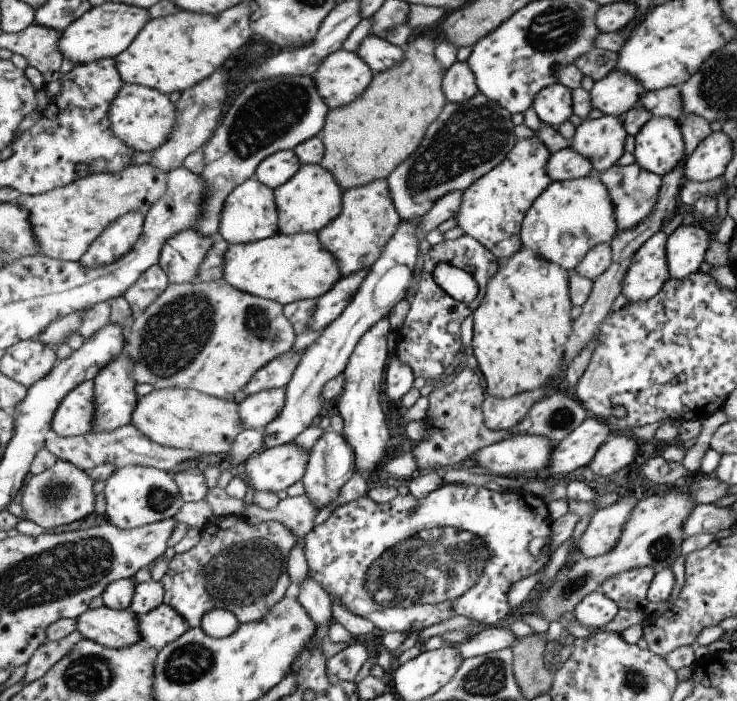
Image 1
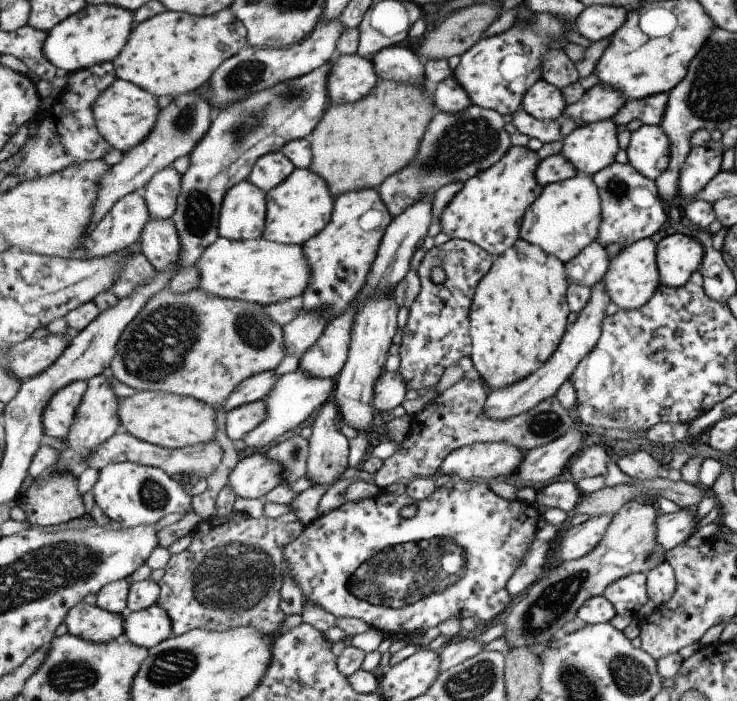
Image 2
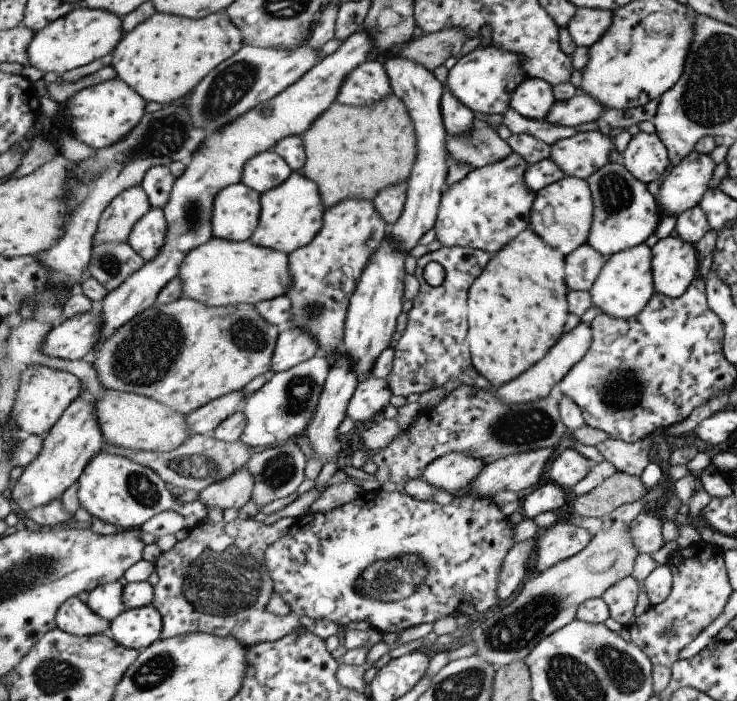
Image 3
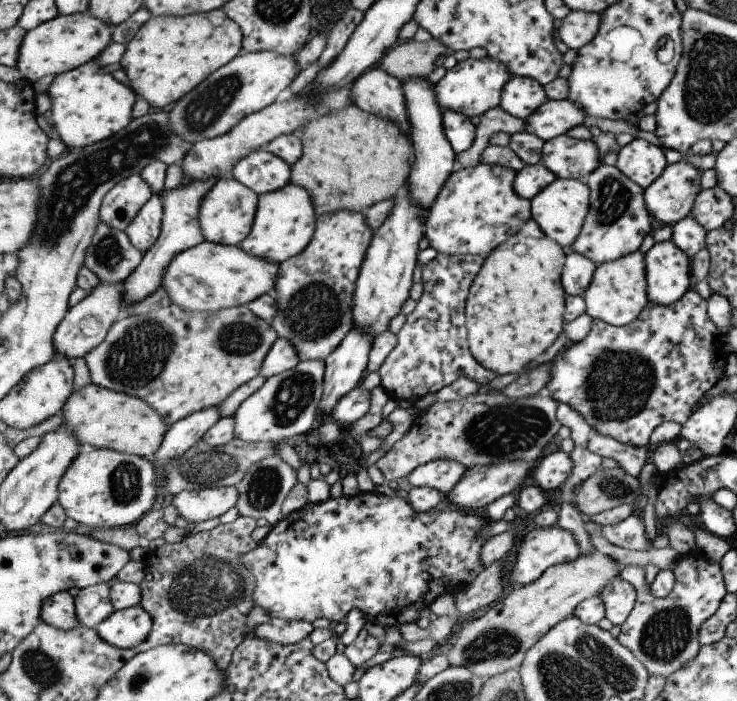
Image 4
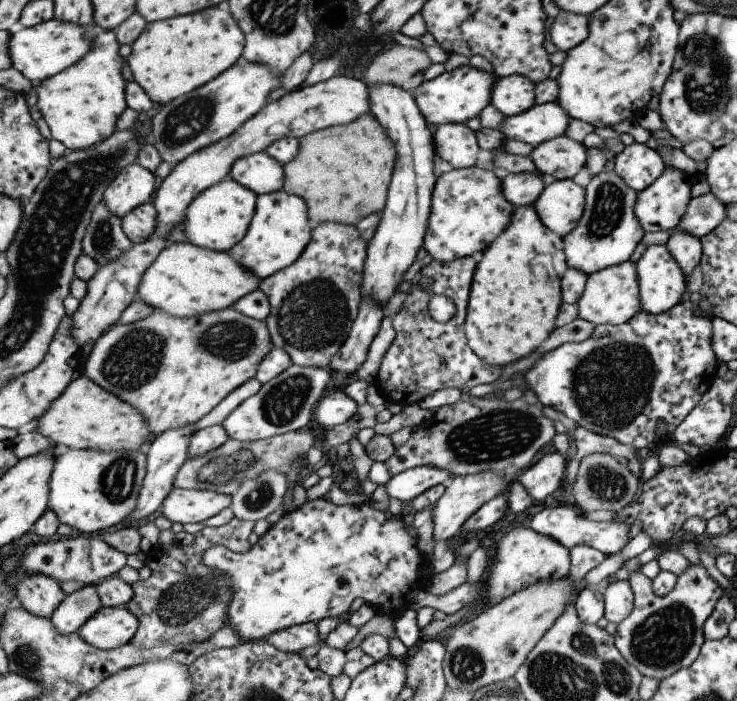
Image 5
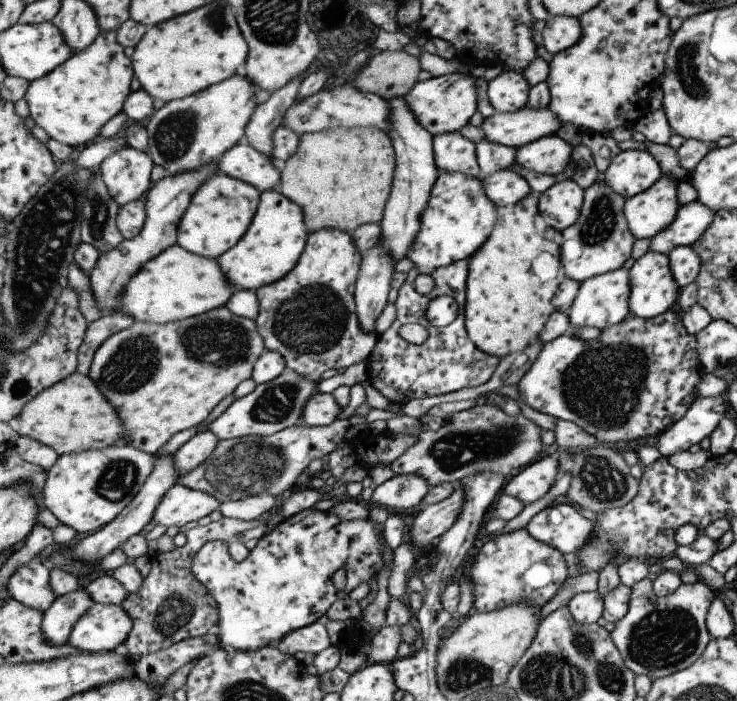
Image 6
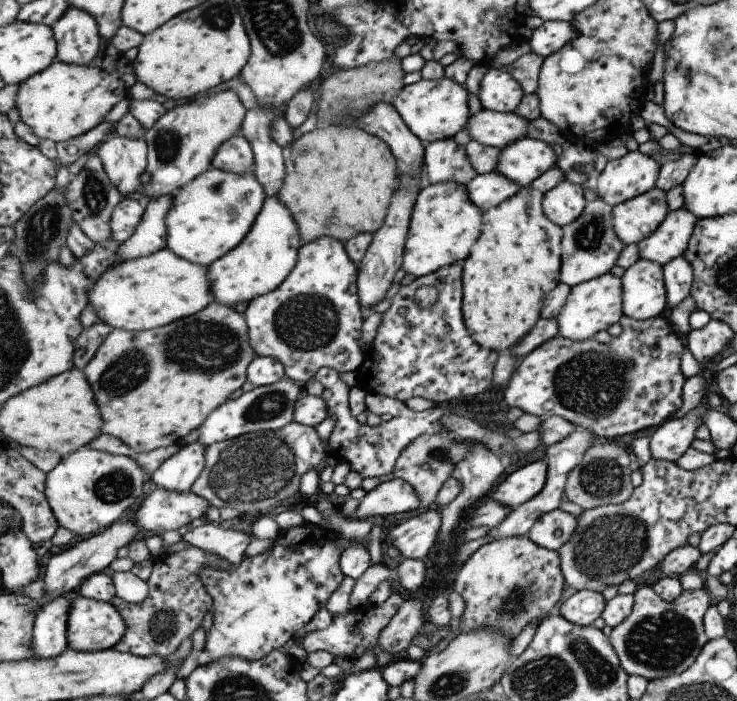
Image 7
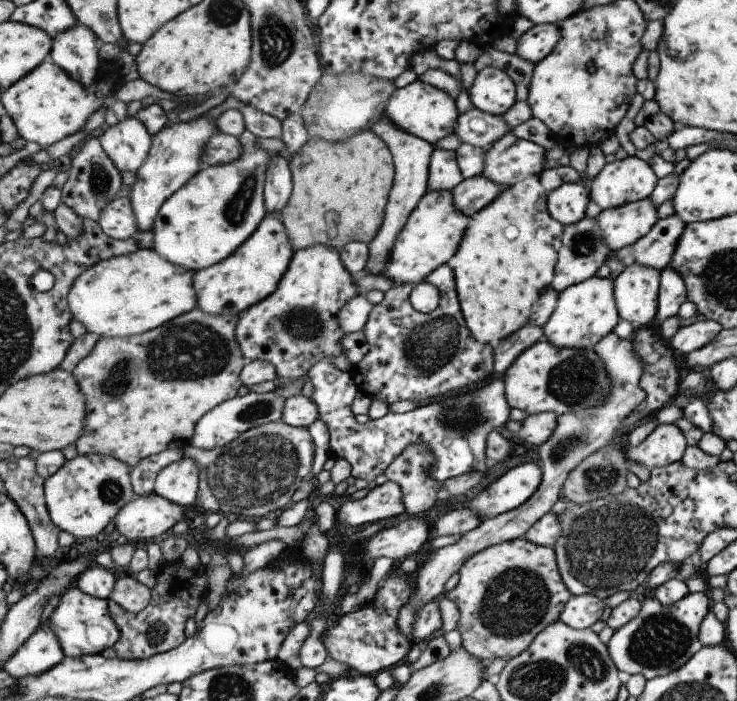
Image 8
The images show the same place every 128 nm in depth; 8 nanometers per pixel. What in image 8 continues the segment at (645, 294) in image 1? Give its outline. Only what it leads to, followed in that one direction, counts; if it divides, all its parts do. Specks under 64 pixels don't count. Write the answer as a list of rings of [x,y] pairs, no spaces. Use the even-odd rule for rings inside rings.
[[[593,277],[567,288],[559,295],[551,320],[543,327],[549,342],[561,348],[594,348],[621,322],[616,300],[616,283],[609,277]]]

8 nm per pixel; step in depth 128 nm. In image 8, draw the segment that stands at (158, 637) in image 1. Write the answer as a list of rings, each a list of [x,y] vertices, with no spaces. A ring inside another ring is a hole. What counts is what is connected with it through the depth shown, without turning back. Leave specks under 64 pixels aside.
[[[76,584],[62,594],[59,608],[49,622],[63,653],[70,658],[103,654],[121,639],[121,632],[109,614],[109,602],[87,594]]]

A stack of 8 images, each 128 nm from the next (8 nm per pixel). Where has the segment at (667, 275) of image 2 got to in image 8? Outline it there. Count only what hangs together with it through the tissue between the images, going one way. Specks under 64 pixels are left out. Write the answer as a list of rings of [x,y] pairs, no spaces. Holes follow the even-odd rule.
[[[633,264],[626,267],[615,279],[616,300],[623,320],[627,320],[636,330],[649,326],[657,312],[657,284],[660,284],[659,272],[653,267]]]

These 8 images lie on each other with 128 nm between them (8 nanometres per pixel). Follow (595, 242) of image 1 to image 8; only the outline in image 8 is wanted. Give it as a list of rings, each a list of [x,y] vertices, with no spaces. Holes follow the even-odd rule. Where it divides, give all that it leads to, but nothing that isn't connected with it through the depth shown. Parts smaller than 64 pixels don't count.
[[[565,183],[549,193],[549,212],[561,224],[572,225],[587,216],[591,193],[581,183]]]

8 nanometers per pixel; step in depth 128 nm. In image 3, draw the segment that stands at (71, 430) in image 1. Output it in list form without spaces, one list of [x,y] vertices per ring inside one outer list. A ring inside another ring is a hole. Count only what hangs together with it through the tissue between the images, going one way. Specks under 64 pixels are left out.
[[[29,367],[21,374],[17,396],[10,410],[26,435],[48,436],[64,412],[77,400],[81,390],[81,378],[62,370],[49,367]]]

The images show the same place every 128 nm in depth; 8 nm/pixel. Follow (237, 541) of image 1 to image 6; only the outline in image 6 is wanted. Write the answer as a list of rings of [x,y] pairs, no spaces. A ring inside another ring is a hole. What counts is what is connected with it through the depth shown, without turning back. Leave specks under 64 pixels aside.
[[[274,514],[264,519],[246,521],[233,517],[225,517],[218,521],[211,521],[205,526],[196,526],[188,531],[188,540],[182,547],[172,551],[161,552],[152,557],[152,569],[144,578],[143,585],[135,594],[122,604],[124,609],[132,615],[135,628],[124,645],[131,658],[141,658],[145,654],[159,653],[191,637],[202,637],[209,633],[211,626],[220,622],[220,607],[209,588],[196,576],[191,565],[197,553],[209,541],[226,542],[235,552],[237,560],[243,561],[249,556],[250,550],[245,548],[239,536],[247,530],[257,526],[281,524],[285,518],[282,514]],[[325,615],[319,621],[288,634],[286,638],[277,642],[276,645],[285,654],[293,655],[297,654],[297,652],[319,654],[333,644],[331,636],[327,632],[327,628],[325,628],[327,622],[329,622],[328,615]]]

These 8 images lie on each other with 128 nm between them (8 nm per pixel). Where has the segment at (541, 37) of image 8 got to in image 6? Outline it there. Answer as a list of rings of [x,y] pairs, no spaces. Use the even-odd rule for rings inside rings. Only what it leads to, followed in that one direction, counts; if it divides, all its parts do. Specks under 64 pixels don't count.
[[[569,16],[551,18],[542,32],[544,48],[553,55],[575,46],[583,35],[580,18]]]

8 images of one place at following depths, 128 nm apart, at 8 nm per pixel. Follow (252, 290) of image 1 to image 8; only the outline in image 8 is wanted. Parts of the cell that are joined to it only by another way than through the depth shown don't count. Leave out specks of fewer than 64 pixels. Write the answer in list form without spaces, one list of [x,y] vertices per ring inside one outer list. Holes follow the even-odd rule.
[[[139,249],[133,254],[118,256],[99,262],[97,266],[82,272],[69,291],[69,306],[73,320],[79,320],[88,332],[95,332],[105,338],[127,338],[167,325],[174,318],[179,318],[200,305],[197,294],[196,272],[173,264],[155,250]]]

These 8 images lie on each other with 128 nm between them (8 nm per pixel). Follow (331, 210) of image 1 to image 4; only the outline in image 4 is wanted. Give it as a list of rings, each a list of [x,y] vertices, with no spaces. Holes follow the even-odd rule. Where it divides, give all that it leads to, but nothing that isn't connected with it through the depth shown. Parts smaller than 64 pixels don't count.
[[[289,183],[283,189],[260,195],[259,209],[253,232],[240,244],[249,254],[265,258],[267,262],[281,265],[289,258],[301,254],[312,244],[317,230],[319,216],[312,192],[296,183]]]

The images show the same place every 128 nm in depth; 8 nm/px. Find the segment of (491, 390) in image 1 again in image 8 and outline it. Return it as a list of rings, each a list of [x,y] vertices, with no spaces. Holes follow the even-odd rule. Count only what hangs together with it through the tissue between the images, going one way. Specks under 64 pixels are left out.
[[[531,174],[527,180],[505,189],[487,208],[473,215],[468,234],[448,265],[456,272],[461,308],[472,335],[493,348],[532,321],[532,310],[541,295],[551,289],[556,266],[563,246],[565,226],[549,212],[549,192],[541,184],[540,175]]]

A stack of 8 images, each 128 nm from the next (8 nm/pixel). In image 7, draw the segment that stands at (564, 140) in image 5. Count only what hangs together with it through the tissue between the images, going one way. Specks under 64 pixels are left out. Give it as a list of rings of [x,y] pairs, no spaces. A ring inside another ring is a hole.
[[[527,136],[503,149],[497,171],[519,186],[528,187],[549,169],[557,167],[559,161],[556,148],[549,142]]]

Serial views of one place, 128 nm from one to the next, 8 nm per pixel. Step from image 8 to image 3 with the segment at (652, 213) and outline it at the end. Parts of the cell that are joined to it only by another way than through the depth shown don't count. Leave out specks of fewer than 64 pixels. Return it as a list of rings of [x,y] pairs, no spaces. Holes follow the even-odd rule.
[[[695,149],[670,167],[669,174],[661,179],[655,200],[663,215],[684,213],[697,205],[709,189],[709,178],[715,164],[709,154],[699,154]]]

